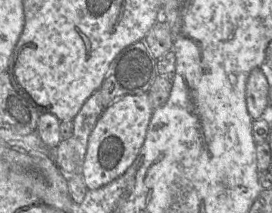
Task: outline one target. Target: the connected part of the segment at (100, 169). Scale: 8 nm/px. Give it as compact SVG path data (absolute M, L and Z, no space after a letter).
M148 93L122 96L104 109L90 134L81 167L88 190L109 184L133 164L145 140L153 111Z

